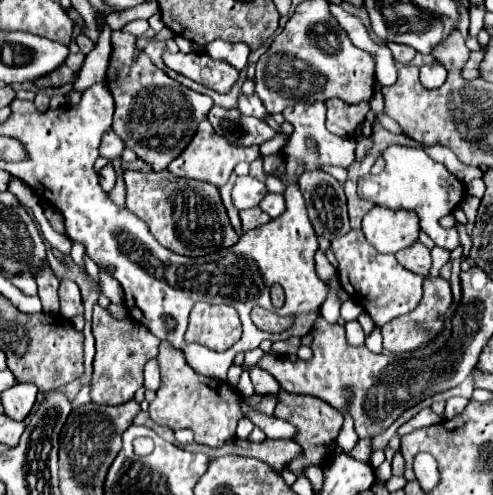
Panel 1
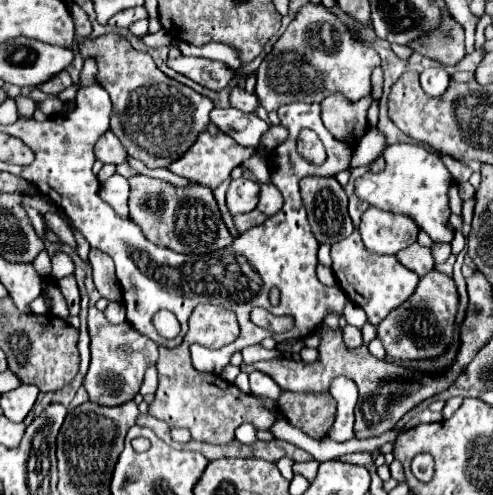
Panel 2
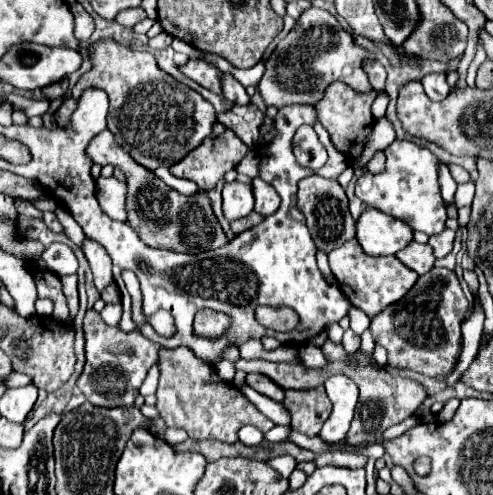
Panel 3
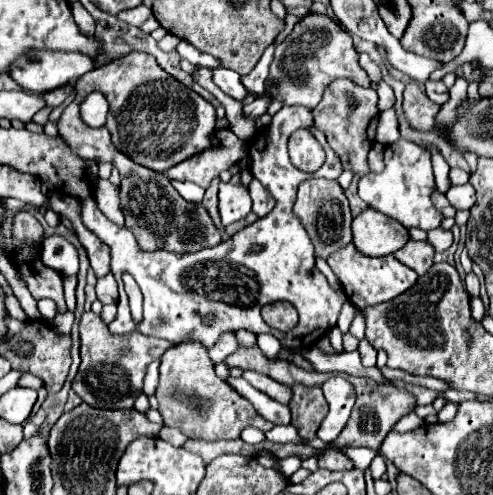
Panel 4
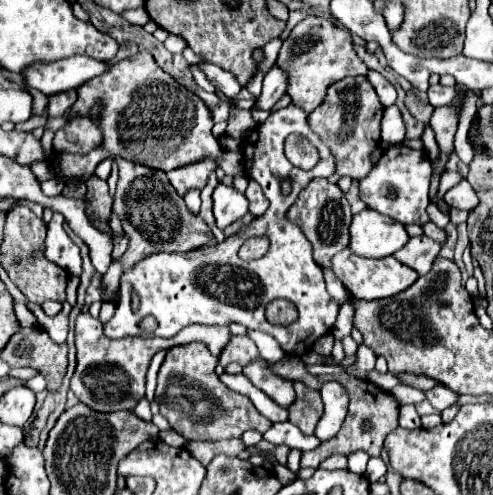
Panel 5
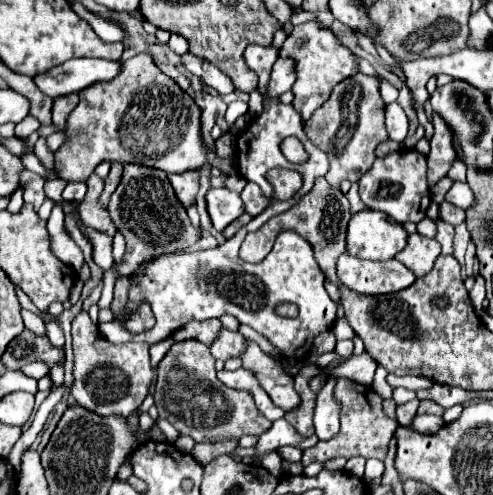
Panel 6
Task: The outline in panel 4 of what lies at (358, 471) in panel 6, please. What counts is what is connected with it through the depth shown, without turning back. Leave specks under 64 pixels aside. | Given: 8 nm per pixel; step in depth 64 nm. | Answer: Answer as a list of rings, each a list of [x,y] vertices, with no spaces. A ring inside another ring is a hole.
[[[344,447],[340,450],[355,464],[355,468],[363,471],[369,467],[373,458],[379,453],[365,447]]]

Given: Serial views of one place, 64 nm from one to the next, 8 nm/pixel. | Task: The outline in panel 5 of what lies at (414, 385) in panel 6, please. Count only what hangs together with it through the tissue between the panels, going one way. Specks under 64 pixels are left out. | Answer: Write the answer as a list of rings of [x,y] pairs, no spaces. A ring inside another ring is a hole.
[[[372,370],[372,372],[370,372],[370,382],[374,382],[376,386],[380,386],[382,390],[390,392],[394,386],[398,386],[398,384],[402,383],[402,380],[396,378],[396,376],[390,374],[390,372],[386,372],[386,374],[378,374],[376,370]]]

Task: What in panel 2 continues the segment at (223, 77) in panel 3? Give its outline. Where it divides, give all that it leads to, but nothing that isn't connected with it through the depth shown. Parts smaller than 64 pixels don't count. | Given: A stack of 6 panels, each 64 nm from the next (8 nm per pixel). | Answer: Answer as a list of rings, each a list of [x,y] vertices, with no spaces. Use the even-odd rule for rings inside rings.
[[[234,86],[230,90],[230,106],[236,106],[236,108],[240,108],[244,112],[252,112],[252,110],[256,110],[256,104],[258,104],[256,94],[248,94],[240,86]]]

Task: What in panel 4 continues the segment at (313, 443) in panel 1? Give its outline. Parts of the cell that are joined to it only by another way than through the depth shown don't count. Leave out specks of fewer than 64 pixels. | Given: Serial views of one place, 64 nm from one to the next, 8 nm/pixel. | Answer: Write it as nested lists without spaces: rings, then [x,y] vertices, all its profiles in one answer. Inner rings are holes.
[[[296,384],[292,392],[294,396],[288,404],[292,410],[292,426],[298,428],[300,436],[316,436],[316,430],[328,412],[322,390]]]

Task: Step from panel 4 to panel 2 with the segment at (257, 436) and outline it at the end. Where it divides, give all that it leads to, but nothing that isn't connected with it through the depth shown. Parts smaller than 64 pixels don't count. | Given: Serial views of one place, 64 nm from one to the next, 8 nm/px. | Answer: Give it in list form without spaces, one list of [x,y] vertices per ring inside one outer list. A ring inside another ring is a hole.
[[[242,424],[238,430],[236,430],[236,438],[242,442],[242,444],[252,444],[256,438],[256,428],[252,424]]]

